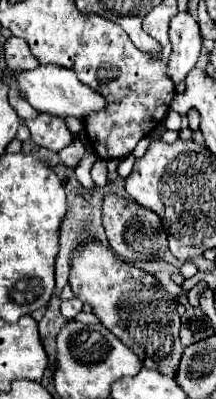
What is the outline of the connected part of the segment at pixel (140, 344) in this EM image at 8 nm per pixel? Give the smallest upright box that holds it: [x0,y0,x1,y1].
[69,243,183,379]

